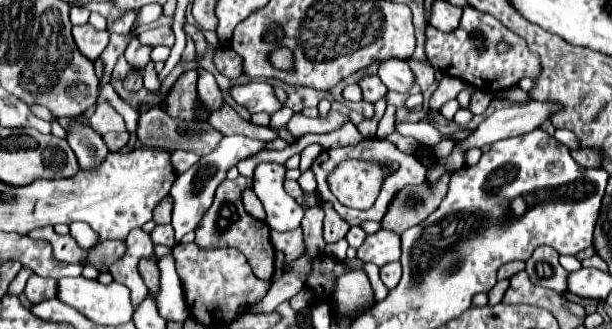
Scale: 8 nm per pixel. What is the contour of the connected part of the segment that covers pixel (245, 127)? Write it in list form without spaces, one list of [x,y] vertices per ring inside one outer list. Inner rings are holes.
[[[223,104],[221,108],[217,108],[215,112],[211,112],[205,118],[207,124],[211,124],[217,132],[223,132],[223,136],[231,136],[231,134],[241,134],[247,138],[255,138],[255,140],[275,140],[277,134],[271,128],[265,126],[255,126],[247,120],[243,120],[229,104]]]

